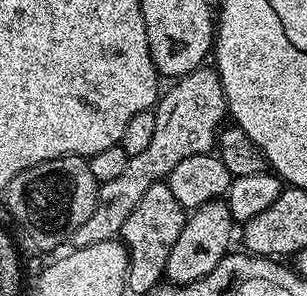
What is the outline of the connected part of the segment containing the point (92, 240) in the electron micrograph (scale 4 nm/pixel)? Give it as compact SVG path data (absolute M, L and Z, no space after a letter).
M201 65L188 75L179 76L172 88L161 94L154 110L154 137L150 146L137 155L129 155L126 169L115 181L99 184L96 192L94 213L78 225L70 240L73 248L86 245L98 245L98 241L110 241L117 238L126 225L126 217L142 201L142 193L150 185L167 180L170 169L186 157L207 155L215 148L216 136L225 126L228 106L224 90L215 70L211 66Z

